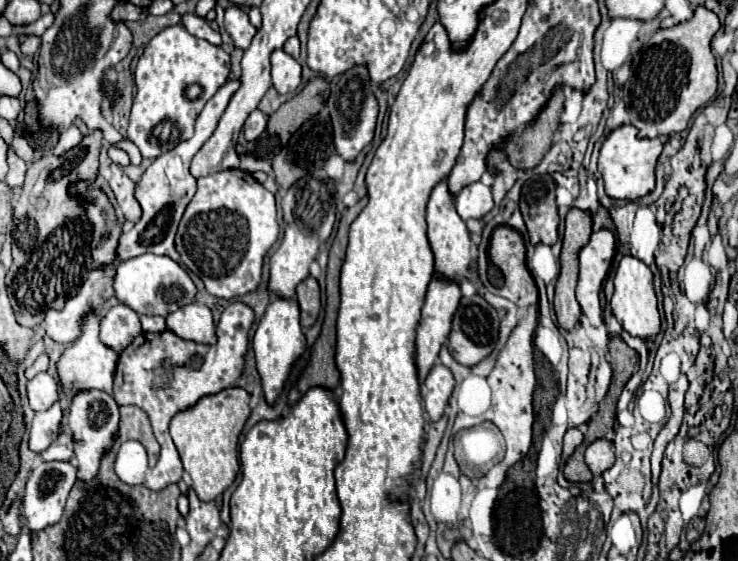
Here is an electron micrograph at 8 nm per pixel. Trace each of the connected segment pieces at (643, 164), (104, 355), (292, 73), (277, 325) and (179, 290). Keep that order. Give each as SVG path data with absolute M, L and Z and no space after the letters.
M622 125L616 131L612 131L600 147L598 171L602 175L606 195L612 199L636 201L654 189L654 169L662 153L662 141L660 139L638 139L636 133L638 131L634 125Z
M88 311L84 315L84 319L80 319L80 337L66 347L66 351L62 353L62 357L56 363L56 371L58 371L58 381L62 385L62 393L66 397L66 401L70 403L72 397L78 391L88 391L88 389L102 389L106 393L112 393L112 377L114 377L114 369L116 369L116 359L118 355L104 347L100 343L98 337L98 313L96 311Z
M276 49L272 53L272 85L278 93L286 95L298 89L300 85L300 63L292 59L282 49Z
M274 297L268 307L264 317L258 323L258 329L254 333L254 353L256 353L256 367L262 377L262 389L266 395L266 401L272 405L280 391L284 389L284 381L290 373L292 363L304 353L306 349L306 337L300 327L300 307L296 299L282 299Z
M138 255L136 259L126 259L116 267L114 293L122 305L130 307L138 315L166 317L168 313L194 301L196 285L176 261L160 255Z

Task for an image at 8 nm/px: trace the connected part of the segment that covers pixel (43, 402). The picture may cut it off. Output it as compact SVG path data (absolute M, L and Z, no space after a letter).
M38 373L26 383L26 395L34 411L44 411L58 401L58 381L48 373Z

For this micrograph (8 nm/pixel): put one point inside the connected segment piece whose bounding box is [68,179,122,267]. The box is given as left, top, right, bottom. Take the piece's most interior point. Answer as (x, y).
(106, 229)

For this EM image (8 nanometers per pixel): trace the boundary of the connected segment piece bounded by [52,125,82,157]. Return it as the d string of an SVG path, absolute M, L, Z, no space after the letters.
M70 127L68 131L62 131L62 135L60 135L60 141L56 143L56 147L54 147L54 155L56 157L60 157L60 155L64 155L66 151L70 151L72 147L76 147L78 143L82 141L82 133L78 131L78 127Z

